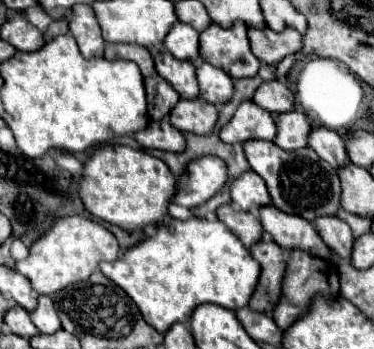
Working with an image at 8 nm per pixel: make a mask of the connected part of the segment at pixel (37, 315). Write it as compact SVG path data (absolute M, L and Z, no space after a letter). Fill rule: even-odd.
M39 297L37 309L31 313L31 321L37 325L41 333L57 333L61 329L61 319L57 317L57 309L51 297Z

